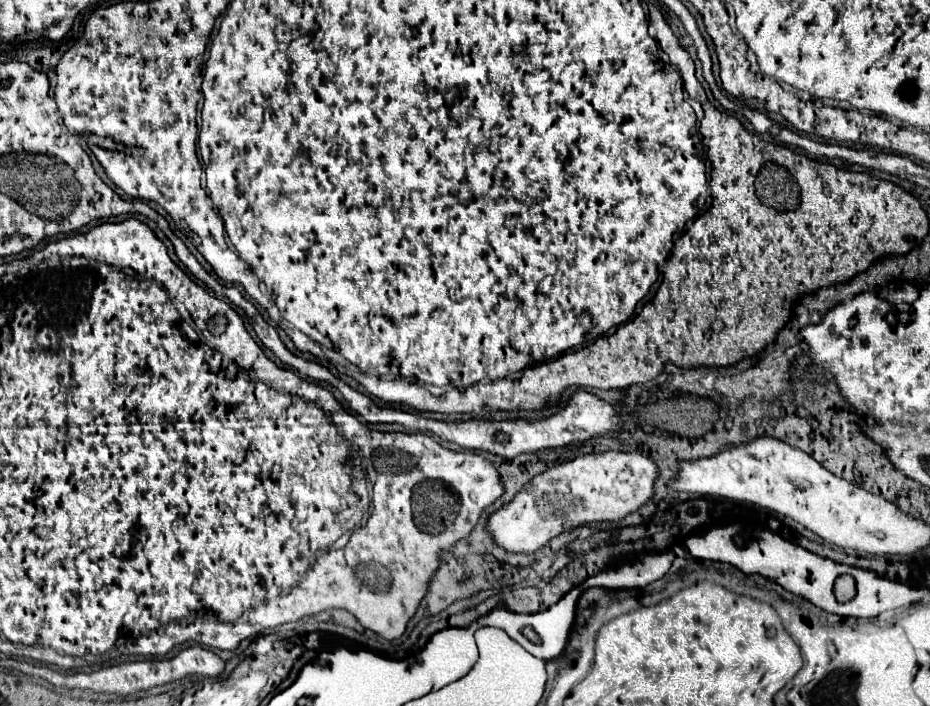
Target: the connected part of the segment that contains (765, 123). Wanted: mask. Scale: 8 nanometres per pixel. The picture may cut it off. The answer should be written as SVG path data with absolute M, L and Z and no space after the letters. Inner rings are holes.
M745 109L744 116L758 134L767 133L769 128L773 125L773 121L770 118L755 109Z

